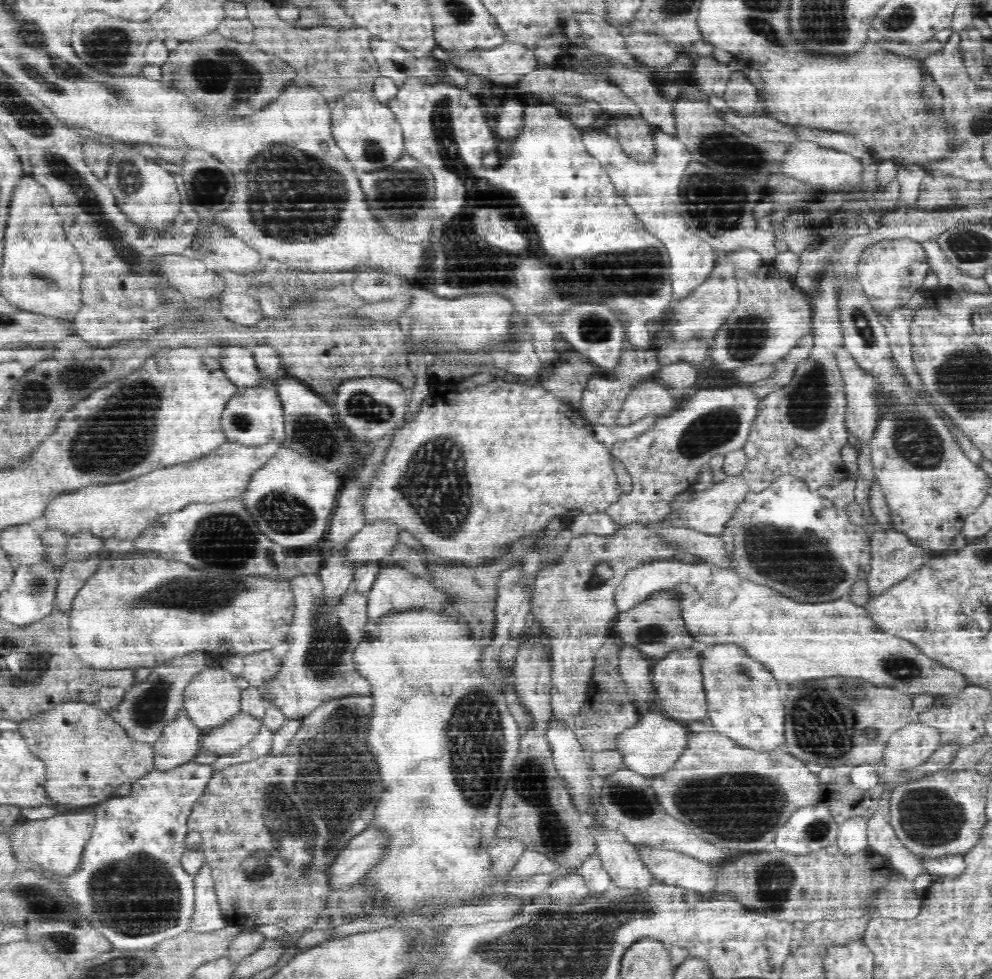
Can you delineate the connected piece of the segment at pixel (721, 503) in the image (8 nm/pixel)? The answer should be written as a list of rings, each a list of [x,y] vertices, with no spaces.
[[[740,474],[734,476],[728,476],[718,483],[712,482],[708,488],[704,490],[696,490],[693,486],[674,494],[670,498],[670,513],[671,518],[680,519],[680,524],[697,530],[698,532],[718,537],[718,534],[722,532],[724,524],[728,522],[728,518],[732,516],[732,512],[736,510],[736,506],[744,500],[744,496],[748,494],[749,488],[746,485],[746,481]]]

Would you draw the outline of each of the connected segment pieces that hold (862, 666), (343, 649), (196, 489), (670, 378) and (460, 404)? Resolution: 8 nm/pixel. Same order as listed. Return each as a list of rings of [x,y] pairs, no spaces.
[[[660,559],[630,568],[620,581],[615,594],[615,603],[619,612],[627,611],[646,600],[652,592],[666,588],[679,588],[684,596],[683,619],[688,630],[696,636],[696,640],[706,644],[716,642],[738,642],[748,648],[748,654],[760,662],[764,662],[778,680],[782,682],[800,682],[810,678],[826,678],[826,676],[845,676],[864,679],[877,687],[896,688],[904,694],[930,694],[930,696],[955,695],[971,684],[971,680],[961,672],[942,666],[941,662],[932,660],[921,651],[921,648],[899,636],[892,636],[874,627],[864,606],[856,606],[845,596],[819,603],[800,604],[780,596],[778,592],[764,588],[741,579],[728,567],[718,566],[710,562],[690,563],[674,559]]]
[[[318,574],[298,575],[291,580],[291,583],[296,596],[296,608],[294,608],[290,632],[286,634],[288,650],[280,660],[280,668],[276,668],[276,672],[268,680],[258,684],[260,686],[258,690],[287,719],[303,719],[328,701],[352,696],[352,694],[370,694],[372,690],[370,680],[366,680],[356,670],[354,664],[354,650],[364,642],[372,642],[372,634],[366,630],[369,620],[367,607],[369,592],[358,592],[350,587],[342,596],[333,598],[327,595],[323,580]]]
[[[226,441],[217,451],[202,458],[152,470],[112,486],[84,488],[80,492],[55,498],[56,502],[48,506],[45,519],[50,528],[58,528],[67,534],[88,530],[102,539],[114,537],[134,540],[159,516],[180,510],[187,504],[216,502],[241,496],[248,490],[255,472],[284,445],[280,441],[269,441],[268,444]]]
[[[680,360],[680,362],[672,362],[668,366],[662,366],[657,377],[660,378],[662,384],[667,385],[677,394],[677,398],[682,404],[688,395],[688,388],[698,380],[698,376],[700,376],[700,368],[696,368],[694,364],[690,364],[686,360]]]
[[[494,378],[484,386],[476,386],[466,392],[446,392],[446,394],[434,392],[434,384],[432,384],[432,394],[424,400],[424,406],[420,408],[416,418],[395,434],[396,438],[388,449],[383,467],[367,490],[365,504],[367,522],[382,520],[382,518],[393,520],[403,530],[415,535],[424,548],[432,550],[431,553],[438,554],[441,558],[448,558],[448,562],[460,560],[460,562],[480,564],[480,562],[486,562],[486,558],[491,562],[502,554],[504,545],[512,544],[521,537],[528,537],[532,532],[536,533],[548,528],[548,524],[554,518],[563,518],[569,523],[581,514],[604,512],[621,497],[622,491],[617,481],[616,468],[614,468],[615,457],[607,445],[592,437],[590,428],[591,423],[579,417],[572,407],[563,404],[537,382],[529,383],[522,380],[522,384],[516,384],[516,382],[504,382],[502,378]]]

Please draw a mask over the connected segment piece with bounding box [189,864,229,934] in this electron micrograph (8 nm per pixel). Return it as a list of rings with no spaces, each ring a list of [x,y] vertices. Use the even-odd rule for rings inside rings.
[[[204,865],[196,874],[195,915],[189,930],[194,934],[211,933],[226,928],[225,919],[210,867]]]

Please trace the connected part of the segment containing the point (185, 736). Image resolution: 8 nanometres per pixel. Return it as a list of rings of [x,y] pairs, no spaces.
[[[184,707],[176,712],[176,718],[169,722],[162,736],[153,744],[153,769],[170,771],[193,762],[202,750],[203,734],[187,715]]]

